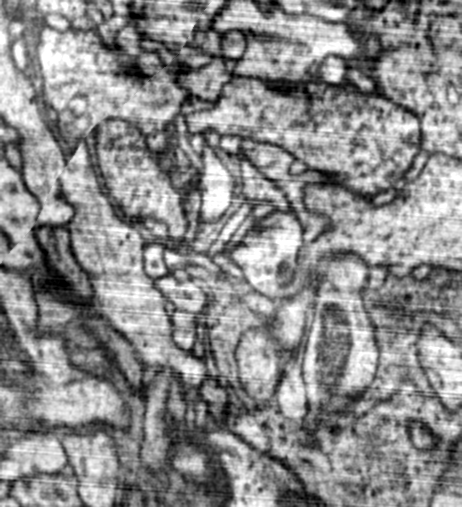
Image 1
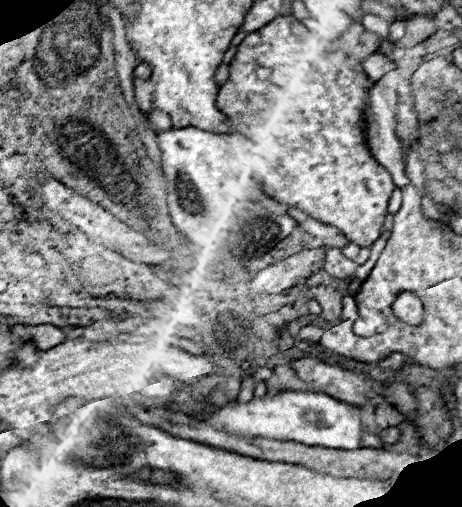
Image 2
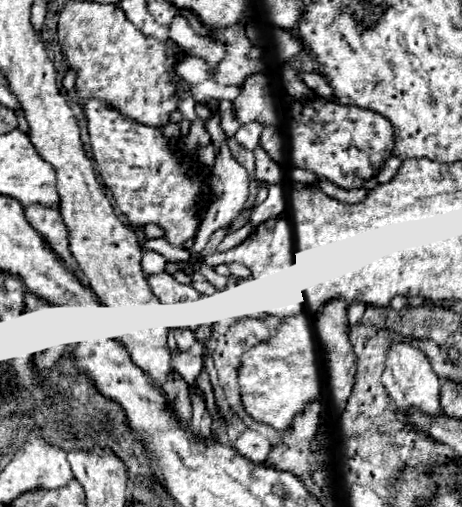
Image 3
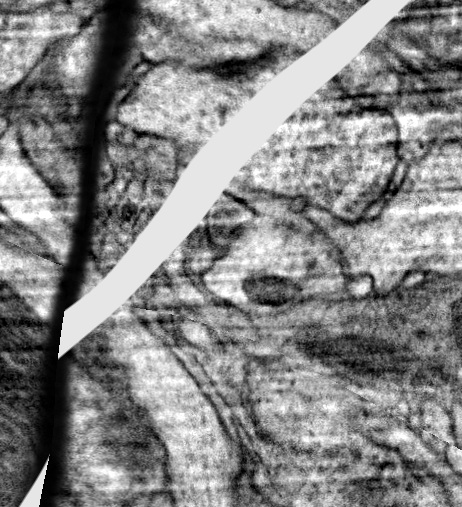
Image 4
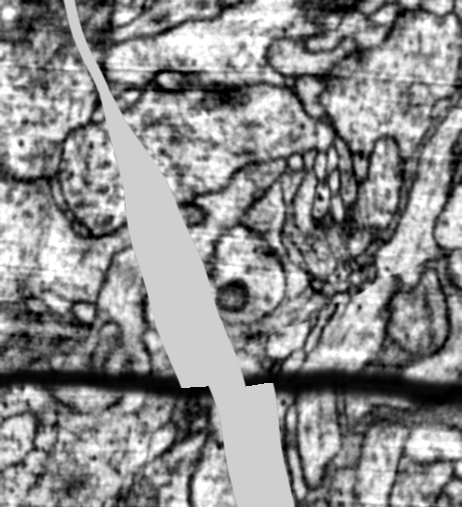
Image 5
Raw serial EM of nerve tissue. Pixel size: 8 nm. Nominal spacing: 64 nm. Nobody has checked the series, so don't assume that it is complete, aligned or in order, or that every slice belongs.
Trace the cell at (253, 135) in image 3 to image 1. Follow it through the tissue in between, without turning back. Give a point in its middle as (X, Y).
(230, 144)

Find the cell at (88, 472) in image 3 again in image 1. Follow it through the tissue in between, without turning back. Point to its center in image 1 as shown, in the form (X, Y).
(95, 458)

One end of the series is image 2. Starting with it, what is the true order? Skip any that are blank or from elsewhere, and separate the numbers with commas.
2, 4, 5, 1, 3

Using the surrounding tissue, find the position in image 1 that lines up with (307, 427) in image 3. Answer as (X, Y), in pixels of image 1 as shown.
(291, 409)

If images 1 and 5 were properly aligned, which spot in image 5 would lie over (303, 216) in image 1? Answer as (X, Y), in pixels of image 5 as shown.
(218, 234)

